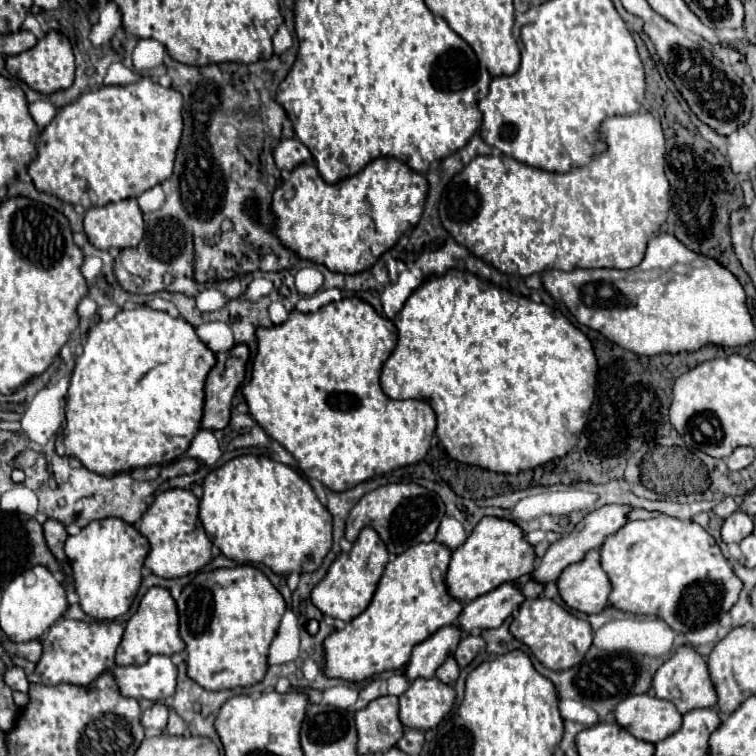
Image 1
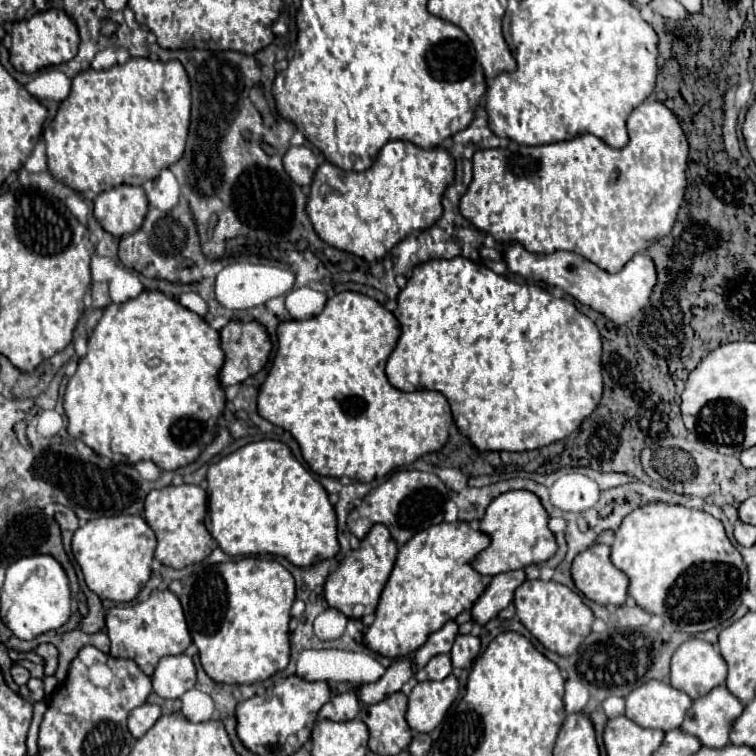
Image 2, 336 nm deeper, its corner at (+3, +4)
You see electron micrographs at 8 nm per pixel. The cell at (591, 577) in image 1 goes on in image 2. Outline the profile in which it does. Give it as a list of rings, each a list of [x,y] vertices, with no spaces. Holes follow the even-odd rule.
[[[596,544],[574,558],[572,580],[592,602],[622,606],[626,600],[628,578],[610,562],[610,548]]]

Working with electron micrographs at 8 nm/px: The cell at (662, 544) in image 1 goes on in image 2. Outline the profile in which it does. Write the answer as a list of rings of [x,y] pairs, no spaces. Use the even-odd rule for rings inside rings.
[[[662,502],[640,506],[622,520],[616,530],[610,560],[628,576],[628,596],[632,596],[642,610],[662,616],[664,628],[670,632],[680,630],[686,634],[696,634],[724,624],[736,612],[748,582],[742,556],[728,540],[718,518],[704,510],[688,510],[686,506],[670,506]]]

